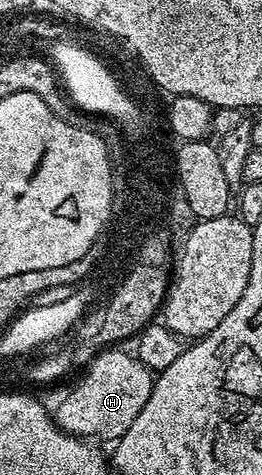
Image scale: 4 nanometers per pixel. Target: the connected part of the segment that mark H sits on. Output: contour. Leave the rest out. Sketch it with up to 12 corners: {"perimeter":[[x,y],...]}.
{"perimeter":[[99,350],[59,401],[56,422],[117,441],[155,376],[137,354]]}

